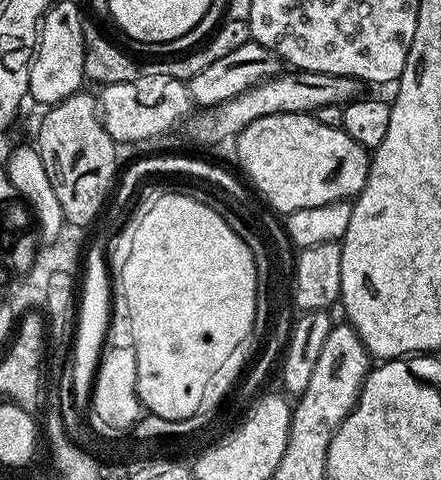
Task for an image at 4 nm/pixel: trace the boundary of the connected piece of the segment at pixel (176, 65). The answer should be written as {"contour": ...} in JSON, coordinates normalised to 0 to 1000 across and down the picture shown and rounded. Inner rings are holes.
{"contour":[[[510,42],[503,54],[476,75],[474,88],[458,92],[449,104],[438,104],[431,113],[420,113],[413,121],[392,121],[385,129],[308,129],[293,113],[281,113],[270,98],[256,88],[245,88],[229,73],[229,63],[211,50],[195,50],[188,58],[188,75],[193,77],[193,158],[206,173],[220,171],[222,181],[243,175],[279,175],[288,167],[306,167],[315,158],[351,158],[367,154],[370,158],[397,158],[413,167],[438,163],[451,150],[460,150],[460,142],[469,142],[469,133],[488,133],[488,125],[499,125],[506,117],[517,117],[522,108],[533,108],[533,100],[551,100],[551,92],[569,85],[565,77],[565,48],[551,42]]]}

